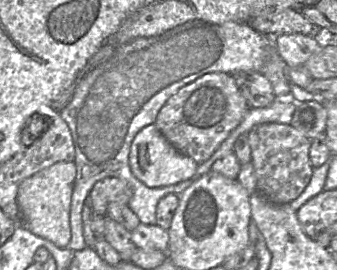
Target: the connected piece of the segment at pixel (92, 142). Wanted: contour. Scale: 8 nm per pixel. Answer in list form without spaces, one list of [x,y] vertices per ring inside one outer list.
[[[190,20],[156,36],[134,38],[117,48],[109,60],[89,72],[77,86],[71,101],[60,111],[60,116],[67,123],[72,135],[75,148],[73,161],[77,169],[70,205],[71,239],[68,248],[75,252],[87,247],[83,237],[82,208],[96,182],[107,177],[125,180],[133,190],[133,195],[127,206],[136,214],[140,223],[154,225],[156,224],[156,207],[159,200],[168,194],[179,196],[202,175],[209,172],[216,160],[233,152],[234,143],[240,135],[247,134],[254,126],[259,124],[290,124],[297,103],[314,99],[312,94],[298,85],[291,85],[292,95],[276,97],[269,106],[249,108],[240,124],[220,144],[209,159],[198,164],[195,174],[185,181],[174,185],[150,188],[133,175],[129,165],[130,146],[136,134],[142,128],[155,122],[160,109],[181,87],[212,72],[261,72],[272,48],[271,38],[259,33],[247,23],[213,24],[201,20]]]

